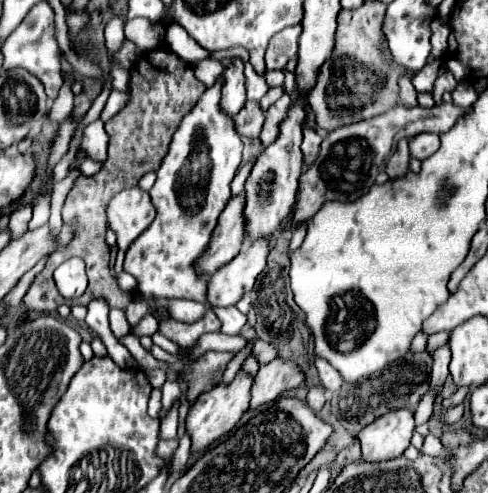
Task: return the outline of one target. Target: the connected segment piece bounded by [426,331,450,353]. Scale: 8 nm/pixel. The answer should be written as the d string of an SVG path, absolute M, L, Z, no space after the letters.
M446 331L430 335L430 337L428 337L428 345L426 345L426 351L428 351L428 353L434 353L438 347L446 345L446 339L448 339L448 335L450 335L450 333L446 333Z

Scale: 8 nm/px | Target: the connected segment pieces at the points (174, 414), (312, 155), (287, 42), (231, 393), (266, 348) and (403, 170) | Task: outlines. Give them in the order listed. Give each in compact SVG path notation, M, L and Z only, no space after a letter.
M176 401L170 411L164 415L162 423L160 423L160 439L174 439L176 437L176 429L178 429L178 405L180 401Z
M304 127L304 141L302 141L302 153L304 153L304 165L310 167L314 163L314 159L318 157L318 151L320 151L320 143L322 143L322 137L312 131L310 127Z
M300 25L286 27L270 39L270 45L266 49L266 67L268 69L284 69L284 65L292 57L296 57L300 29L302 29Z
M238 371L236 379L230 385L220 383L212 391L206 391L206 393L198 395L198 399L194 401L194 405L190 405L188 417L186 417L186 433L192 439L190 453L198 453L198 451L208 449L214 441L218 441L222 435L226 435L228 431L234 429L234 425L240 421L240 417L248 409L250 387L252 387L252 377L246 375L246 373L242 373L242 371Z
M256 339L256 341L252 343L252 351L250 351L250 355L256 357L260 365L270 363L270 361L276 357L276 353L278 353L278 351L274 351L274 347L270 347L270 343L262 343L260 339Z
M404 139L402 143L398 143L398 149L394 151L394 155L388 161L388 167L385 172L391 179L404 177L408 173L408 161L410 161L410 153L408 153L408 139Z

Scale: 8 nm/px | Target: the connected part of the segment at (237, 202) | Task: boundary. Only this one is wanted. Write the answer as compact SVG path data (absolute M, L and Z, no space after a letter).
M244 193L232 197L224 211L220 213L218 227L214 229L214 239L210 241L210 251L202 255L202 271L210 271L210 275L226 265L230 259L238 255L242 243L246 239L246 219L244 219Z

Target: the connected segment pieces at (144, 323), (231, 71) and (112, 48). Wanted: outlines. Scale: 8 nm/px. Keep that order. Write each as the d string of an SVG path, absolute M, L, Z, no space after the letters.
M146 315L135 327L132 328L131 333L140 338L143 335L152 336L158 329L158 322L153 315Z
M236 57L232 61L232 67L228 67L222 73L222 99L220 99L220 107L226 115L234 117L246 103L246 77L244 77L244 65L242 61Z
M114 17L106 25L106 47L108 47L110 61L114 61L114 53L120 51L122 43L124 43L124 19L122 17Z

